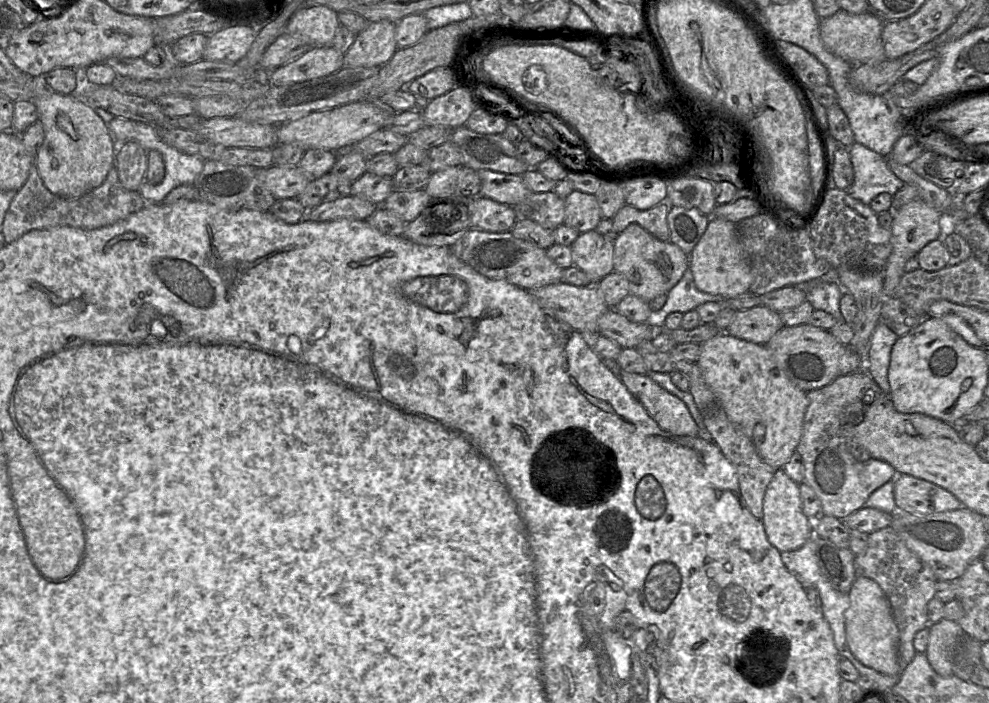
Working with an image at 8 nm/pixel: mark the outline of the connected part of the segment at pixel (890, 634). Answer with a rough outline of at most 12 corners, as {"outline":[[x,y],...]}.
{"outline":[[858,576],[845,628],[851,653],[899,676],[899,629],[884,591]]}

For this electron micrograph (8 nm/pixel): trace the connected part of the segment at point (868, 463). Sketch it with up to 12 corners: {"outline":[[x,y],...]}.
{"outline":[[858,370],[807,392],[796,451],[821,515],[845,519],[895,475],[844,428],[881,391]]}

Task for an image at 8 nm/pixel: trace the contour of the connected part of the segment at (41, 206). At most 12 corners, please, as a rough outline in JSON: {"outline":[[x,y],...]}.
{"outline":[[33,166],[1,231],[8,244],[34,229],[93,230],[149,203],[115,166],[99,187],[66,199]]}

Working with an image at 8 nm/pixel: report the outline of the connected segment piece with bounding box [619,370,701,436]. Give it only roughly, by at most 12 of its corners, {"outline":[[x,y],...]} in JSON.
{"outline":[[648,375],[619,378],[663,430],[700,436],[686,404]]}

